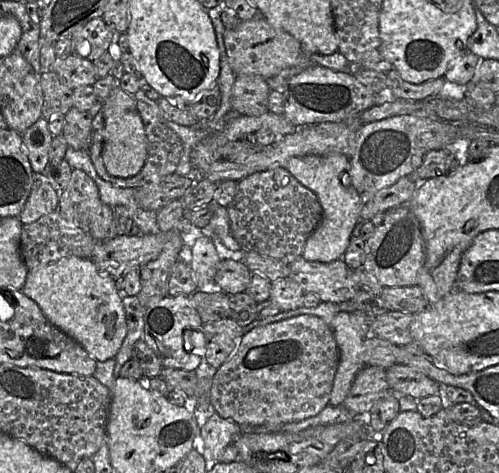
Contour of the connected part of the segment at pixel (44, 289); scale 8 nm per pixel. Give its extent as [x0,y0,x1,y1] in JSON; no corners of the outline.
[21,256,127,361]

